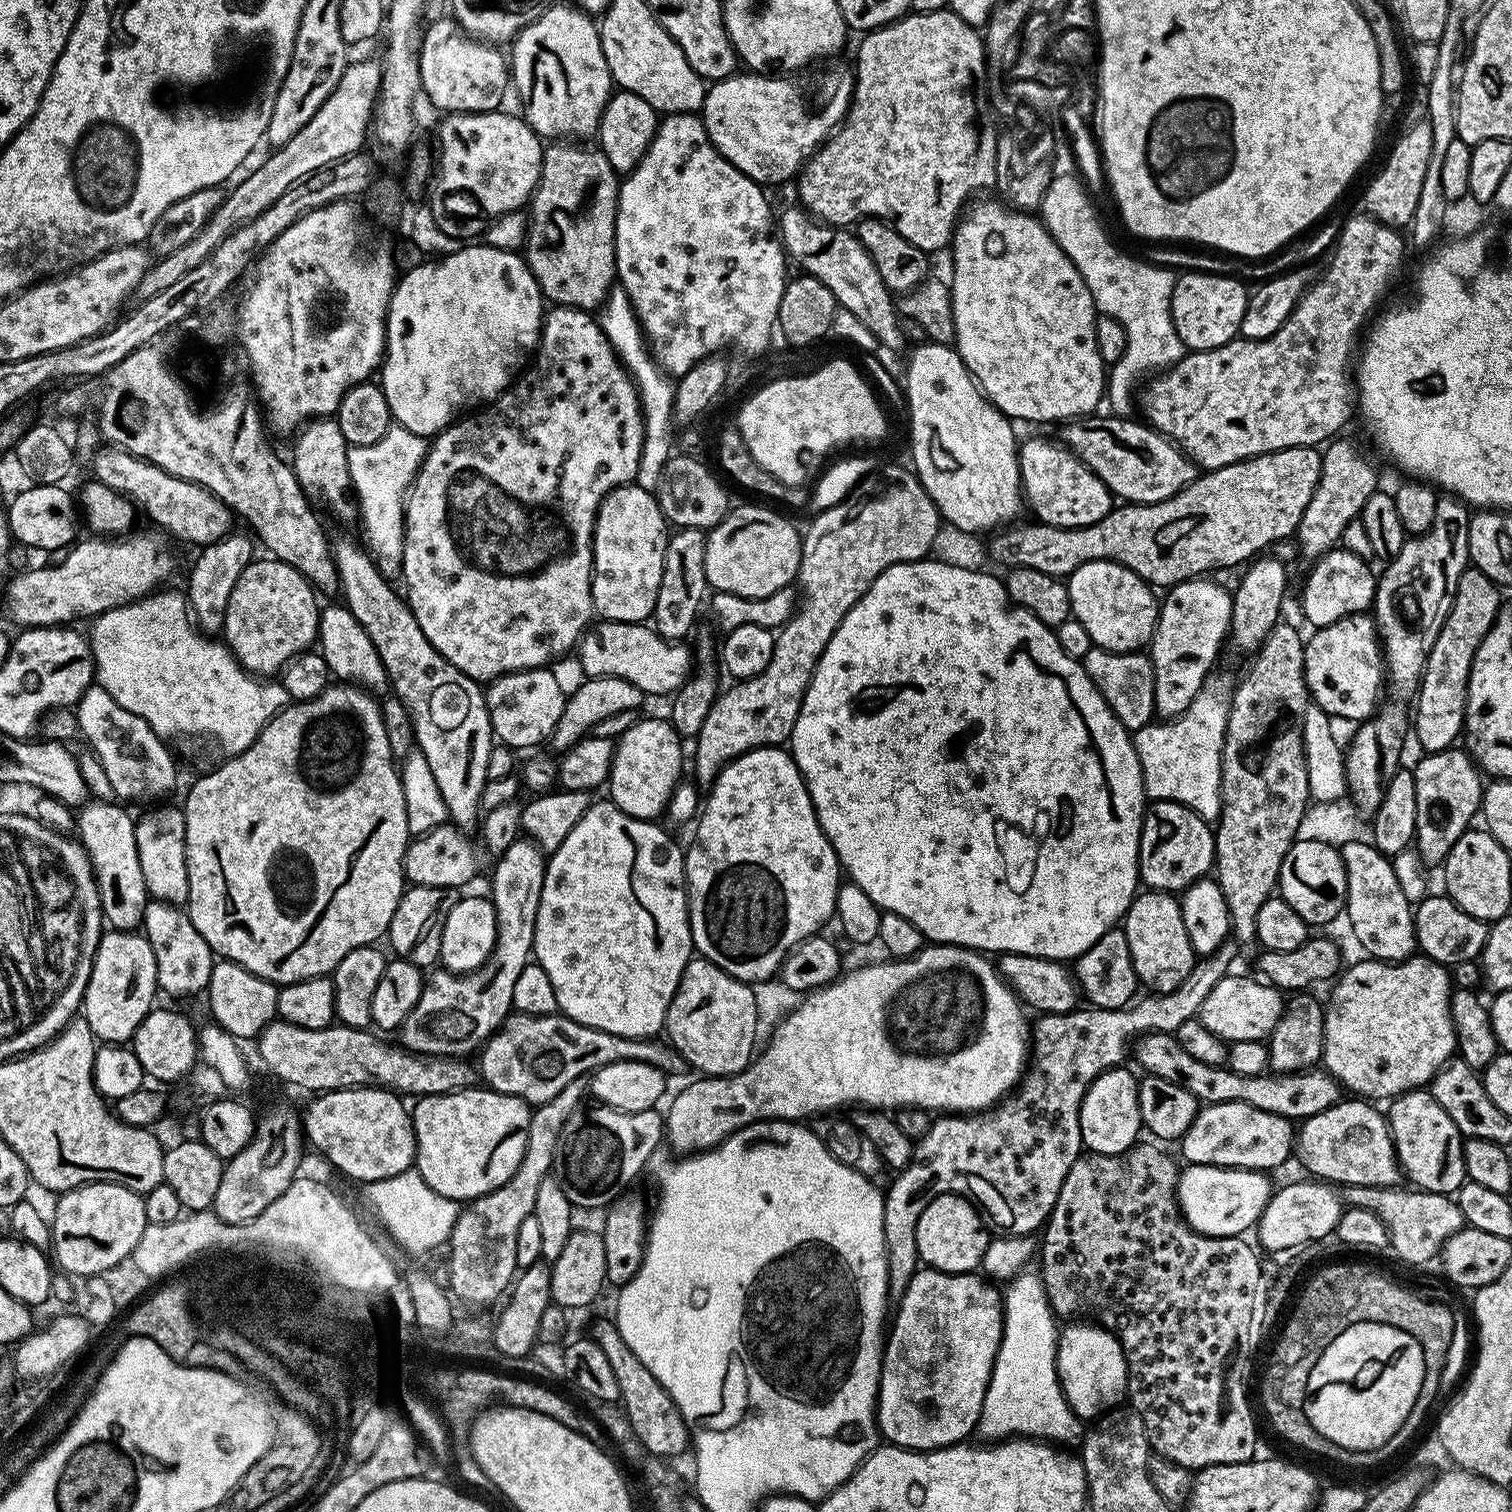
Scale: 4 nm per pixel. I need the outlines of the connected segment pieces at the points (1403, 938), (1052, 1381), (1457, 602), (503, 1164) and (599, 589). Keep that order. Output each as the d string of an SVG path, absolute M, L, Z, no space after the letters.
M1346 843L1340 847L1346 866L1347 902L1345 915L1353 936L1369 957L1387 963L1400 963L1417 949L1415 913L1406 898L1405 885L1397 877L1393 861L1378 851L1374 844Z
M1024 1270L1019 1273L1002 1292L1004 1302L1004 1337L994 1362L992 1377L982 1402L982 1414L976 1423L976 1432L981 1441L996 1442L1001 1438L1031 1438L1051 1442L1056 1446L1072 1446L1083 1437L1086 1428L1079 1416L1068 1405L1068 1399L1060 1389L1060 1376L1056 1372L1056 1341L1058 1339L1058 1320L1046 1298L1044 1283L1035 1271Z
M1471 566L1464 569L1462 578L1458 578L1458 590L1450 614L1438 634L1438 642L1434 642L1434 650L1428 655L1424 676L1420 679L1420 691L1414 696L1414 736L1416 732L1416 740L1424 747L1425 753L1441 752L1453 747L1459 736L1461 739L1474 654L1492 629L1501 603L1501 589L1486 578L1482 570Z
M487 1086L467 1088L445 1096L422 1096L411 1109L412 1129L416 1135L415 1171L426 1178L428 1185L438 1194L457 1202L471 1202L487 1192L498 1190L512 1177L514 1170L526 1154L526 1142L530 1134L532 1108L522 1098L494 1092Z
M635 482L615 488L604 497L600 509L596 511L596 525L592 531L592 606L597 617L605 620L617 620L627 624L638 624L647 621L654 610L654 602L658 598L658 586L662 582L662 570L664 569L664 555L670 535L670 525L664 518L664 511L660 509L659 499L651 491L642 489Z

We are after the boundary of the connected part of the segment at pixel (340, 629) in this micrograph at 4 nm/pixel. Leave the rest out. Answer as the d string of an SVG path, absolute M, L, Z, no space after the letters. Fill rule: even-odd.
M337 604L325 607L320 614L318 651L323 656L329 673L337 681L355 684L373 694L387 693L390 688L388 671L384 668L374 642L370 642L370 634L366 634L362 622L354 618L350 609Z

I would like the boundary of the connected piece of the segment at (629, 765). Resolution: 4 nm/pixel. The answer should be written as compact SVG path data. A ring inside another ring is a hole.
M644 718L637 719L636 723L631 724L622 735L615 741L614 751L612 754L612 769L608 775L608 782L606 785L606 792L609 792L611 803L617 804L620 809L622 809L626 814L630 814L634 818L639 820L651 820L655 821L657 819L656 815L663 813L668 806L668 800L672 796L672 792L675 790L677 784L682 780L682 775L680 771L686 768L686 760L684 764L684 748L682 745L682 737L676 733L676 728L672 725L671 719L664 718L664 720L644 720Z

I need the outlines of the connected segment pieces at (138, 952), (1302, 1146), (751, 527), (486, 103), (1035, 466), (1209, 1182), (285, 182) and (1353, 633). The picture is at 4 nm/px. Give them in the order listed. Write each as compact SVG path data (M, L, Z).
M136 930L130 932L105 931L97 946L90 982L86 986L82 1005L82 1018L90 1026L93 1036L104 1044L127 1045L131 1041L132 1035L138 1030L138 1026L142 1026L142 1022L157 1003L156 996L158 997L158 985L152 943Z
M1364 1098L1341 1099L1334 1106L1314 1114L1299 1125L1295 1137L1295 1155L1300 1155L1305 1173L1336 1186L1397 1187L1402 1173L1392 1144L1392 1132L1383 1111Z
M756 504L733 507L724 521L707 533L704 545L708 587L716 592L738 594L742 598L766 598L789 587L800 575L801 529L796 529L772 508L759 508Z
M447 18L448 20L436 20L432 25L425 27L422 32L422 39L420 41L420 87L422 89L423 95L426 97L428 95L428 100L436 108L441 108L441 113L444 114L455 114L457 112L494 112L501 107L500 104L504 100L504 91L510 88L510 64L504 56L499 47L493 46L491 44L485 44L478 40L473 40L459 24L456 23L455 19Z
M1036 436L1019 445L1020 487L1024 493L1027 507L1037 521L1059 528L1081 528L1090 526L1111 512L1114 497L1078 457L1065 448L1063 443L1043 440Z
M1188 1164L1180 1173L1176 1184L1176 1200L1180 1203L1180 1215L1195 1232L1204 1236L1238 1236L1243 1237L1247 1228L1255 1229L1260 1216L1266 1210L1268 1199L1274 1191L1274 1184L1263 1171L1248 1171L1242 1168L1220 1168L1217 1165Z
M356 60L347 65L341 80L334 90L321 104L312 118L283 147L277 147L273 156L261 168L256 168L232 193L225 195L219 206L212 212L212 216L198 230L184 246L178 250L165 252L142 276L138 282L135 295L141 301L154 298L162 294L162 290L174 286L174 282L182 279L182 274L190 274L194 266L204 262L208 255L218 247L223 240L238 226L258 218L266 206L278 202L286 190L290 190L300 180L305 180L311 172L353 156L355 152L365 147L364 139L369 139L372 113L376 110L376 97L380 91L382 64L376 60Z
M1371 615L1347 616L1325 628L1317 628L1304 645L1304 677L1311 703L1333 718L1363 722L1376 711L1382 700L1382 685L1386 680L1384 658L1376 622Z

